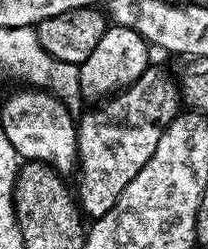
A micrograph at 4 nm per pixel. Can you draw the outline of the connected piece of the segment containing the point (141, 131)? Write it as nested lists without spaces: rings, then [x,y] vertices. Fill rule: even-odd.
[[[150,66],[134,84],[103,99],[100,104],[95,112],[83,111],[76,124],[76,199],[78,207],[90,218],[108,214],[108,210],[116,206],[120,194],[124,194],[128,182],[132,182],[132,178],[140,174],[144,162],[152,158],[160,142],[160,134],[164,134],[180,111],[180,93],[172,76],[162,68]]]

